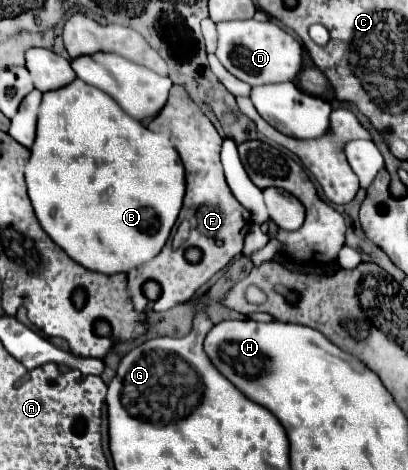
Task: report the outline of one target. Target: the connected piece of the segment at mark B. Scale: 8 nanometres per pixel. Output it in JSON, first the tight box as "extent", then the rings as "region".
{"extent":[25,78,185,274],"region":[[[75,78],[71,84],[57,88],[57,90],[49,90],[43,94],[41,106],[39,106],[39,118],[37,118],[37,138],[35,144],[31,146],[31,158],[25,166],[25,182],[27,182],[27,190],[29,190],[29,198],[31,204],[35,208],[35,216],[39,218],[41,228],[81,266],[85,266],[87,270],[93,272],[101,272],[101,274],[117,274],[117,272],[129,272],[131,268],[137,268],[145,262],[149,262],[153,256],[157,256],[163,248],[163,244],[169,238],[169,232],[177,220],[177,214],[181,210],[181,202],[183,202],[183,194],[185,194],[185,174],[183,174],[183,164],[181,158],[177,156],[177,150],[169,144],[169,140],[161,134],[155,134],[151,130],[147,130],[145,126],[141,126],[135,118],[127,116],[121,106],[117,102],[111,100],[109,94],[101,92],[99,88],[93,88],[89,84],[85,84],[83,80]]]}

